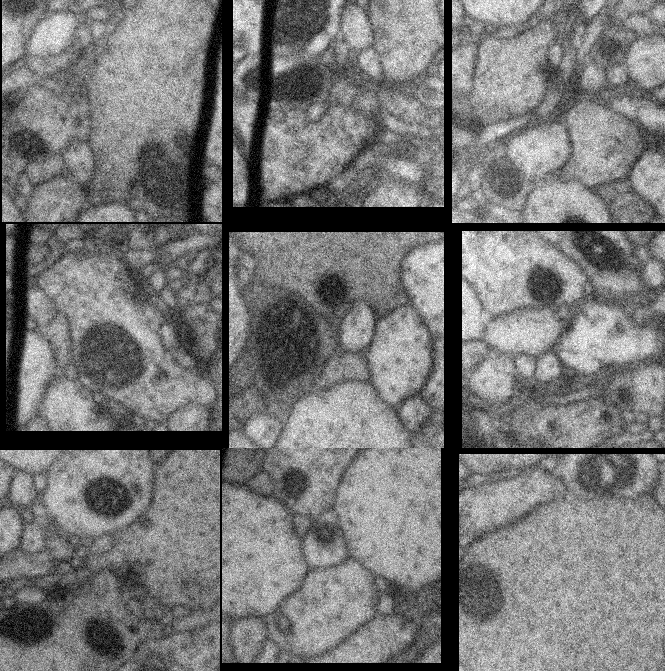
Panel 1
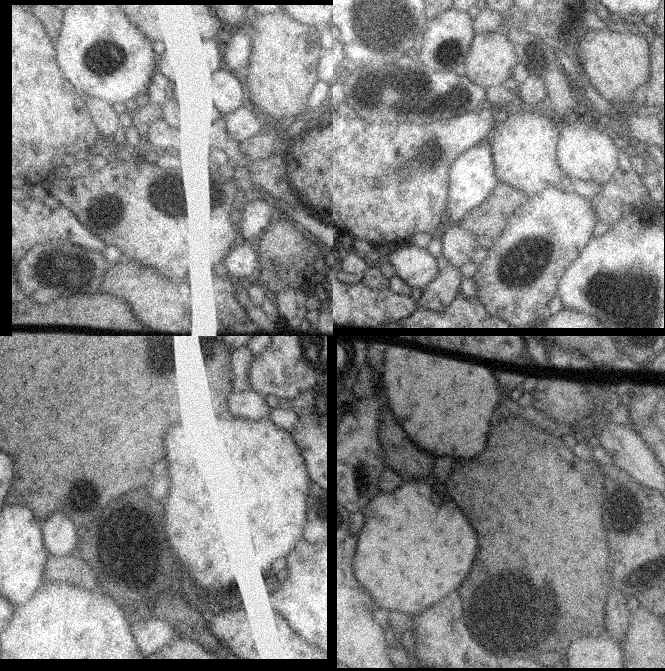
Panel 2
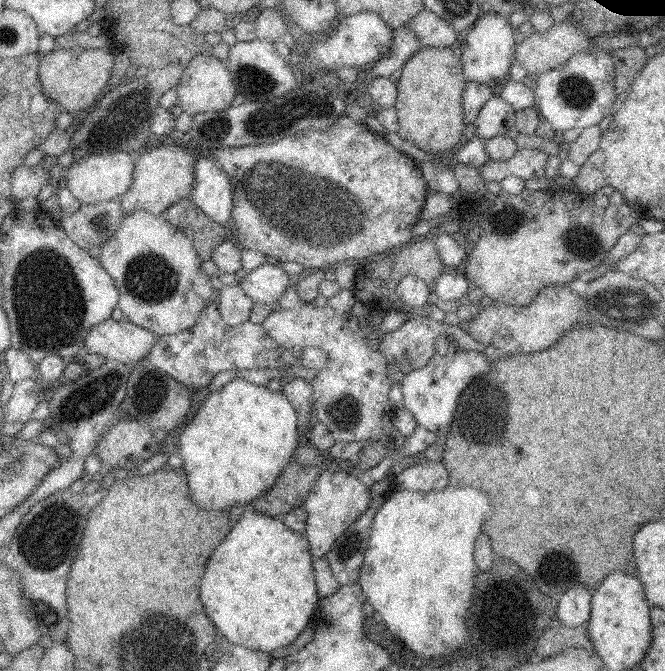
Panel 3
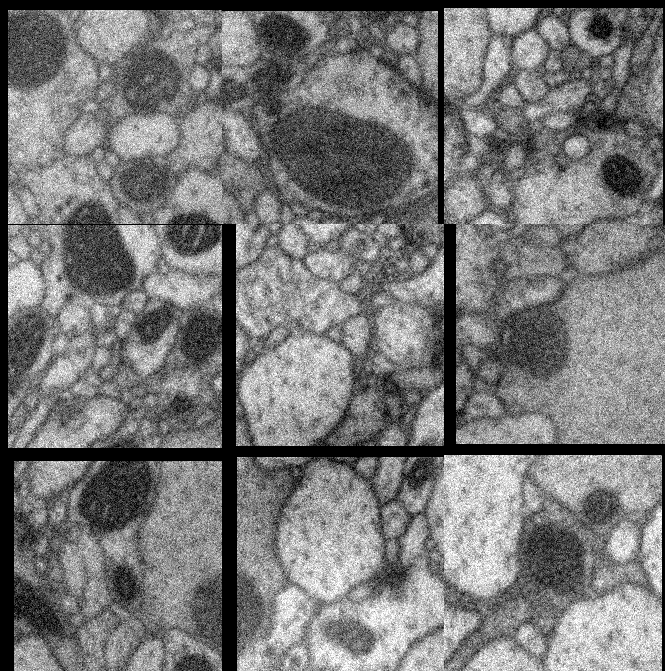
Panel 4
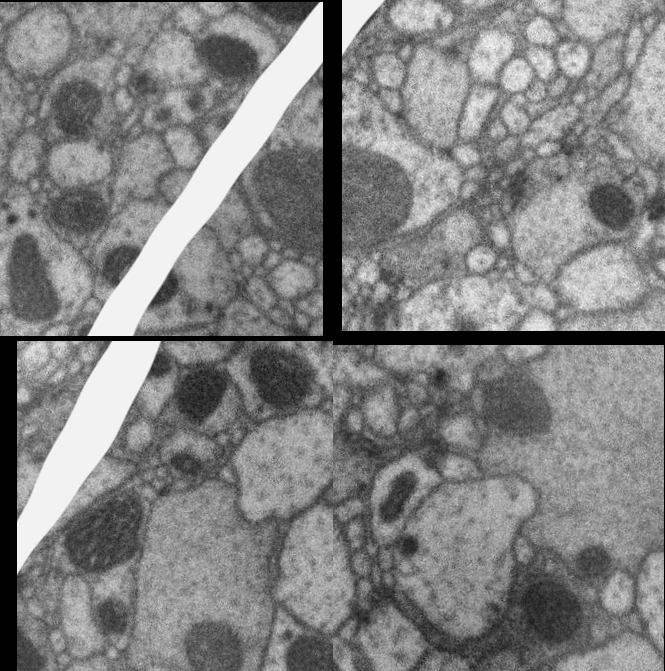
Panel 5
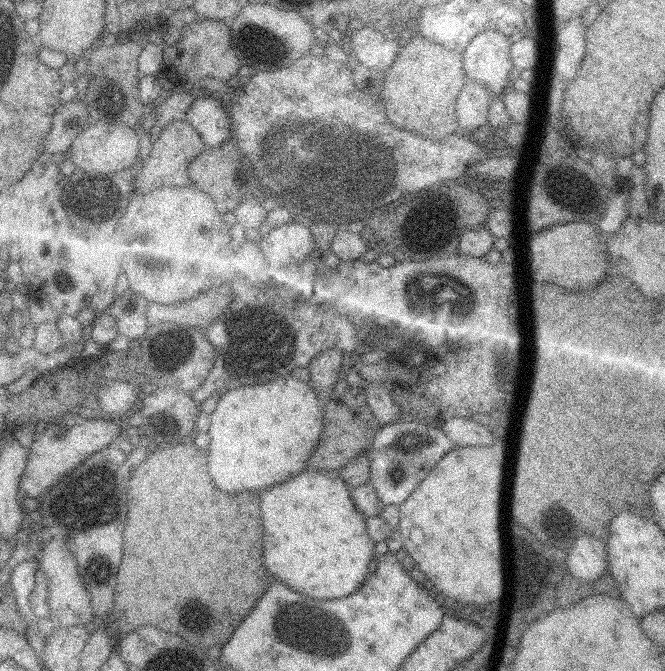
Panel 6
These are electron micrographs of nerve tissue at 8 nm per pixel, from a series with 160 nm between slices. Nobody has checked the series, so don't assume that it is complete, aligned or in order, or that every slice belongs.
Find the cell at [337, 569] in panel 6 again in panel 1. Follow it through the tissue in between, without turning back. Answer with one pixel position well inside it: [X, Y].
[238, 553]

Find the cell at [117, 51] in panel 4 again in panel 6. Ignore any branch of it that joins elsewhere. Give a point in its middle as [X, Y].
[73, 16]

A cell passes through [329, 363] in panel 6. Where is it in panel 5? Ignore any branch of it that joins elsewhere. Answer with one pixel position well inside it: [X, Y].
[335, 403]

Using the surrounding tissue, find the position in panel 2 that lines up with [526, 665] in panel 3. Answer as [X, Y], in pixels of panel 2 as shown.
[98, 604]

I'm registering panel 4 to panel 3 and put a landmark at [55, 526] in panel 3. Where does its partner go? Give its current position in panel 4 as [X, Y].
[113, 485]

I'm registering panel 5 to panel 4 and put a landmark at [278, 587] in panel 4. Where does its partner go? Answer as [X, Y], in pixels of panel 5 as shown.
[258, 627]

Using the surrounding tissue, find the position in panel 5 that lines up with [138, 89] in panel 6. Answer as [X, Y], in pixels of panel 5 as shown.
[114, 106]

